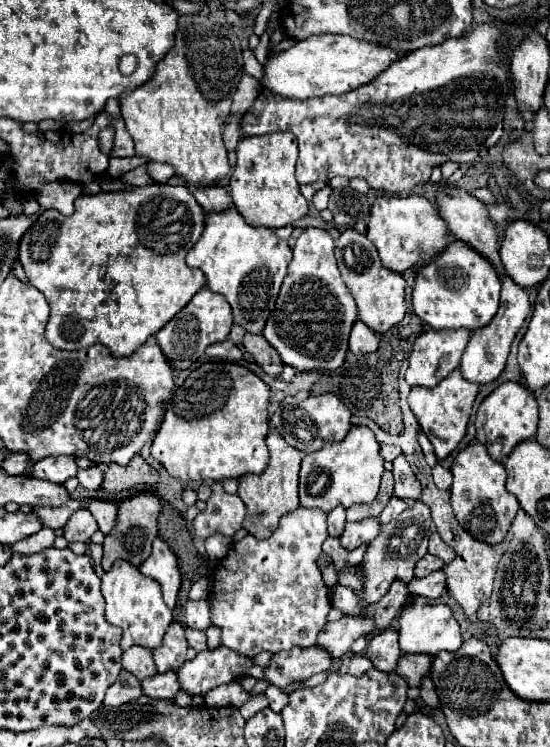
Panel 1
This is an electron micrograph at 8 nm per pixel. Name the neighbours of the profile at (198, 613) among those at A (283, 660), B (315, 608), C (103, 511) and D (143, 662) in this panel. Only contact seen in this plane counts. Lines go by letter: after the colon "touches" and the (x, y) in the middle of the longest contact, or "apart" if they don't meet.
A: apart
B: touches (210, 611)
C: apart
D: apart

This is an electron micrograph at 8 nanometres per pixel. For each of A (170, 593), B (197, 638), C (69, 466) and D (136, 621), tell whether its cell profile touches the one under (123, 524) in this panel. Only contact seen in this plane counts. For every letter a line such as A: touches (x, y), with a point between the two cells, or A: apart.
A: touches (150, 551)
B: apart
C: apart
D: touches (119, 560)

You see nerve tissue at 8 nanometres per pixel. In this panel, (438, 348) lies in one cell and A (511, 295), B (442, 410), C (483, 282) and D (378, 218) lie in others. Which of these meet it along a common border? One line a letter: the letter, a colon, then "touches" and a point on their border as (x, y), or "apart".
A: touches (464, 349)
B: touches (437, 383)
C: touches (449, 328)
D: apart

